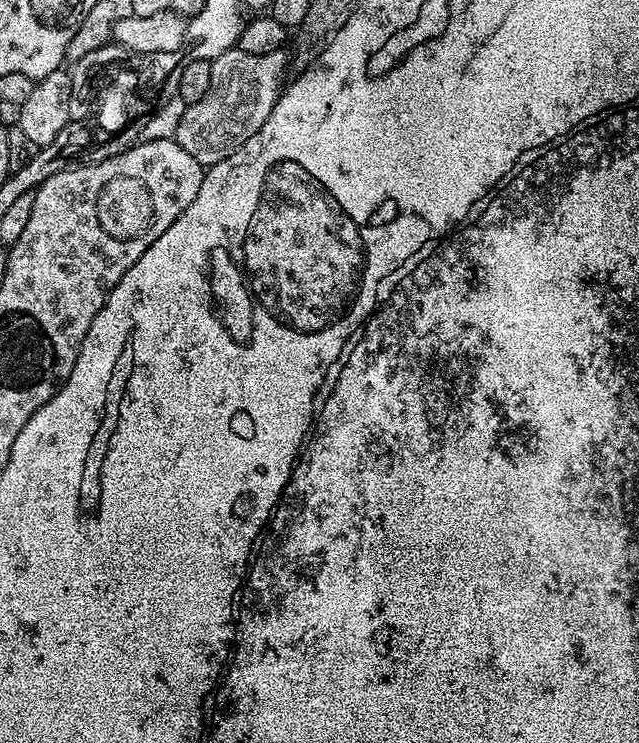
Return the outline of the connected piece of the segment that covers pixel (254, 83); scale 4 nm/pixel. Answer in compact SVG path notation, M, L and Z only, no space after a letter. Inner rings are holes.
M239 46L226 50L226 54L218 54L218 58L211 60L210 90L198 98L198 102L187 105L182 114L182 122L178 122L178 130L174 139L186 154L191 154L198 163L211 166L230 158L246 138L258 134L262 122L270 118L270 110L274 110L276 100L281 94L282 83L280 79L284 71L289 71L290 56L287 51L271 52L270 54L246 54Z

